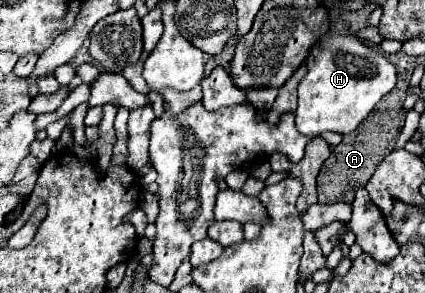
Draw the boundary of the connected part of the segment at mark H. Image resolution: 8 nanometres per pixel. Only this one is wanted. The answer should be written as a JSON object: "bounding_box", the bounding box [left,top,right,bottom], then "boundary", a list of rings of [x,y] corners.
{"bounding_box":[295,31,395,135],"boundary":[[[341,31],[325,33],[307,57],[307,75],[299,83],[299,107],[295,111],[297,131],[321,135],[325,131],[351,133],[371,113],[377,101],[395,87],[395,67],[373,47],[361,45],[353,35]]]}

